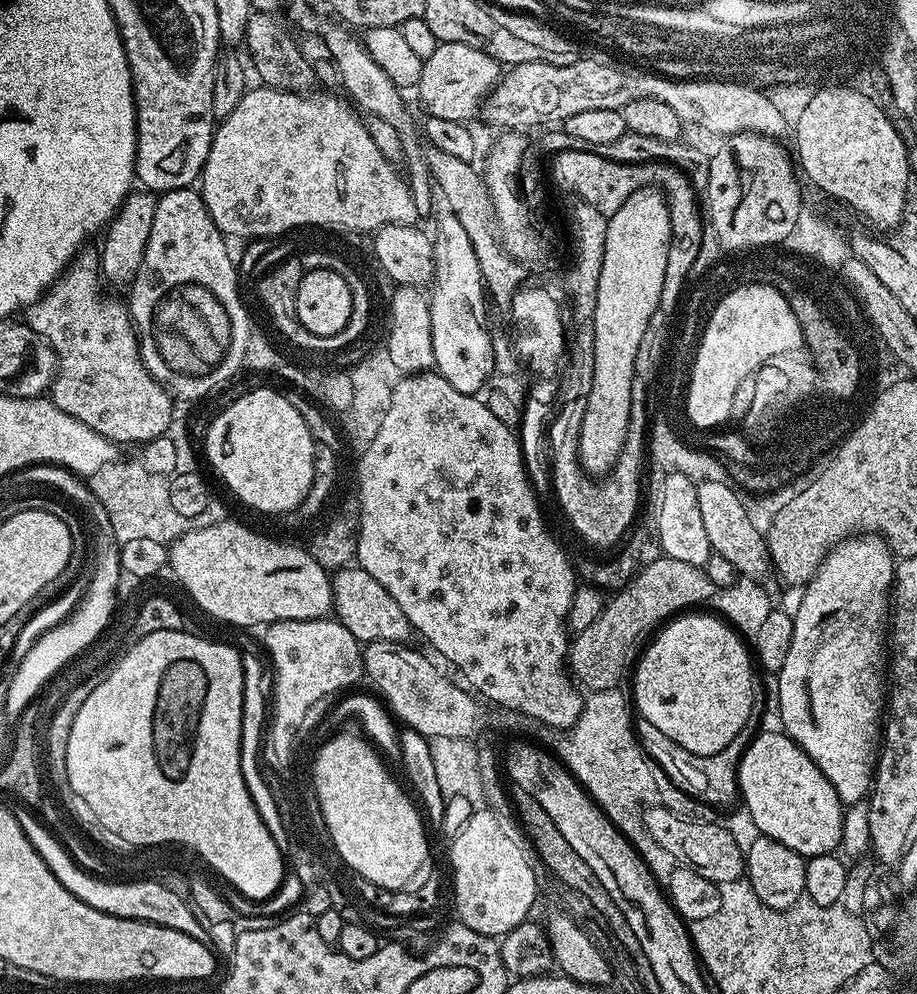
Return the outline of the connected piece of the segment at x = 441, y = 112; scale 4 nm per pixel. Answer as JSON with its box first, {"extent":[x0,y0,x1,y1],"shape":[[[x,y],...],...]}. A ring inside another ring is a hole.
{"extent":[418,42,502,122],"shape":[[[462,42],[437,43],[434,54],[423,62],[418,100],[422,106],[424,103],[425,113],[461,122],[471,121],[471,116],[481,111],[502,75],[502,66],[490,54],[474,50],[474,46],[462,46]]]}

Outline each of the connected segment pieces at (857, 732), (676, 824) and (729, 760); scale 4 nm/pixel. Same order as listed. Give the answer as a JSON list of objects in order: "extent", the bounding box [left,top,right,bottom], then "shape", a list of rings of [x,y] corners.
[{"extent":[775,534,894,806],"shape":[[[861,534],[837,544],[824,557],[824,561],[820,563],[820,569],[816,571],[816,575],[808,581],[803,589],[803,592],[805,592],[804,597],[800,600],[798,630],[793,634],[789,654],[775,677],[775,680],[777,679],[776,700],[780,703],[780,720],[784,723],[782,725],[783,731],[794,743],[799,744],[802,751],[822,770],[822,774],[826,774],[826,778],[834,786],[834,790],[838,794],[840,803],[845,806],[857,804],[858,801],[865,799],[872,791],[878,749],[882,744],[882,713],[886,708],[886,633],[890,628],[890,593],[893,588],[894,553],[887,542],[884,541],[883,536],[879,534]]]},{"extent":[642,806,745,885],"shape":[[[661,806],[648,809],[648,813],[643,813],[642,824],[645,829],[648,827],[648,832],[652,835],[651,843],[661,851],[671,854],[677,865],[692,868],[698,874],[702,874],[702,878],[713,880],[719,885],[734,882],[745,875],[745,849],[723,828],[722,823],[699,824],[683,820],[670,809]]]},{"extent":[634,715,758,806],"shape":[[[755,715],[746,718],[746,726],[742,726],[742,730],[738,730],[738,734],[734,734],[734,742],[730,742],[730,746],[718,750],[718,754],[709,756],[690,754],[690,750],[678,746],[678,742],[674,742],[674,738],[666,738],[666,734],[662,734],[662,730],[658,730],[658,726],[653,726],[642,718],[635,721],[634,727],[636,738],[639,740],[641,748],[644,749],[645,757],[649,761],[657,763],[670,779],[679,784],[682,791],[688,792],[704,803],[721,806],[720,804],[732,804],[735,800],[737,803],[740,790],[740,759],[744,757],[748,745],[758,734],[757,722]]]}]

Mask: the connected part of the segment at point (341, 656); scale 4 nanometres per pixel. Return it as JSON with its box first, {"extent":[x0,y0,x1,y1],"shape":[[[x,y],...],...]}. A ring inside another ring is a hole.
{"extent":[263,618,365,724],"shape":[[[335,618],[323,620],[283,620],[277,624],[267,625],[263,629],[264,644],[268,647],[268,656],[272,659],[274,680],[280,684],[280,724],[296,724],[296,720],[306,720],[308,708],[315,706],[319,700],[327,698],[331,692],[343,693],[351,689],[351,684],[365,679],[364,654],[359,640],[342,626]]]}

